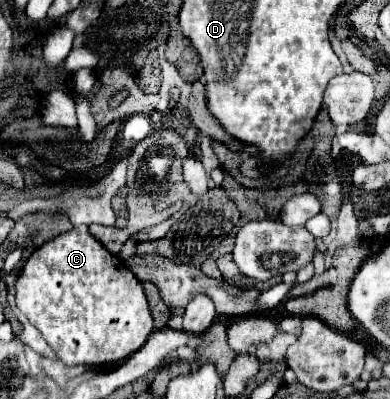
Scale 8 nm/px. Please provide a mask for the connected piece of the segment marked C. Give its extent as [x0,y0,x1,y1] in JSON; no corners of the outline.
[17,227,153,365]

